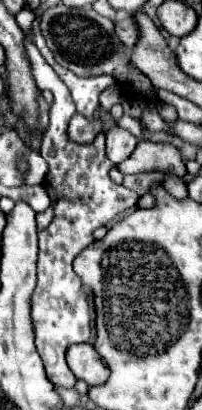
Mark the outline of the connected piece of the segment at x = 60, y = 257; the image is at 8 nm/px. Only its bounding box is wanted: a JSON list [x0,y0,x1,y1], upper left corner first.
[24,40,138,388]

